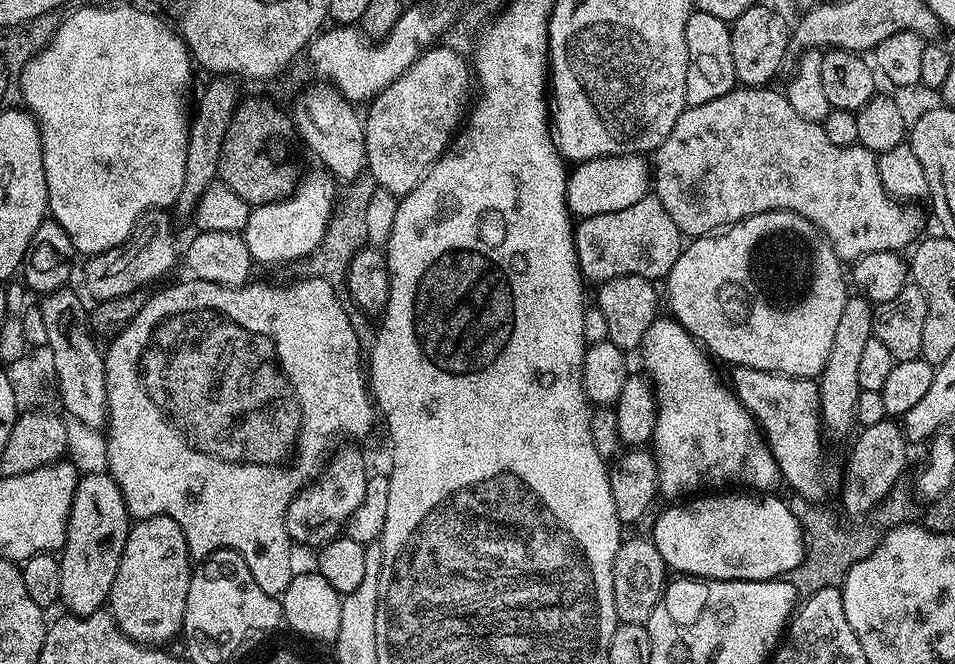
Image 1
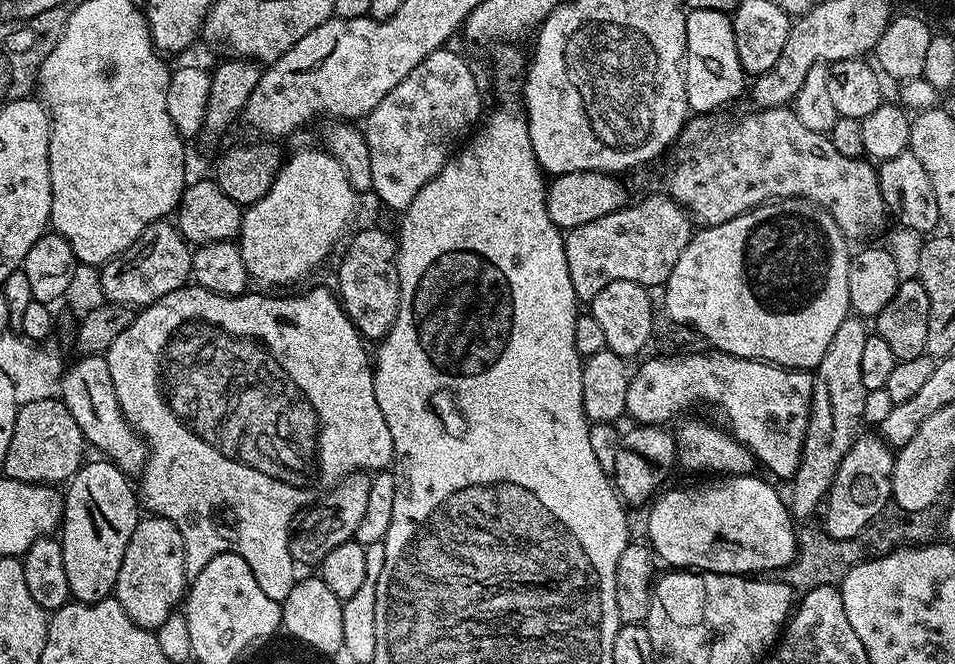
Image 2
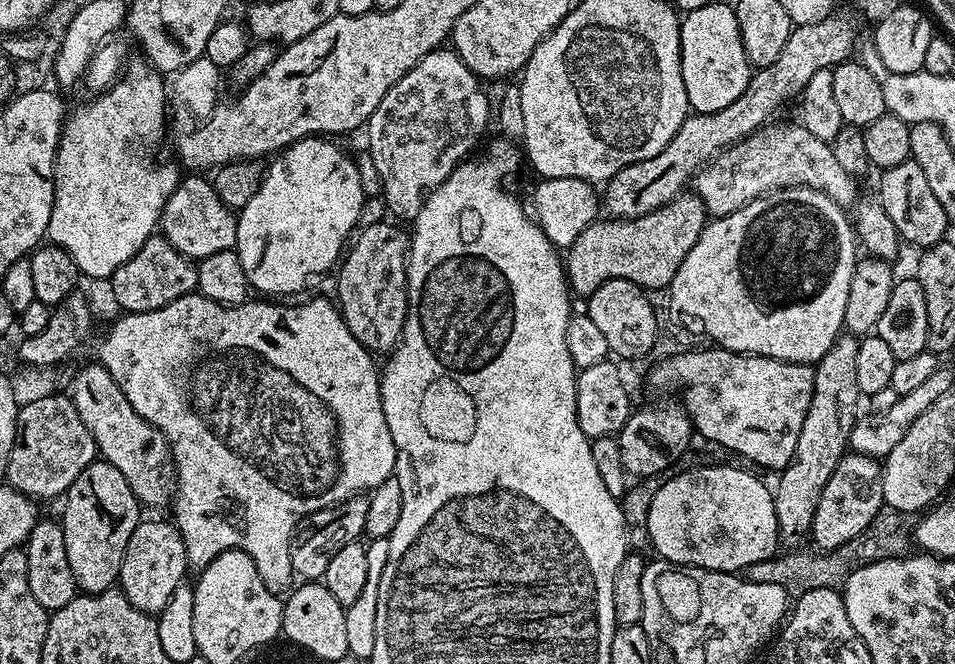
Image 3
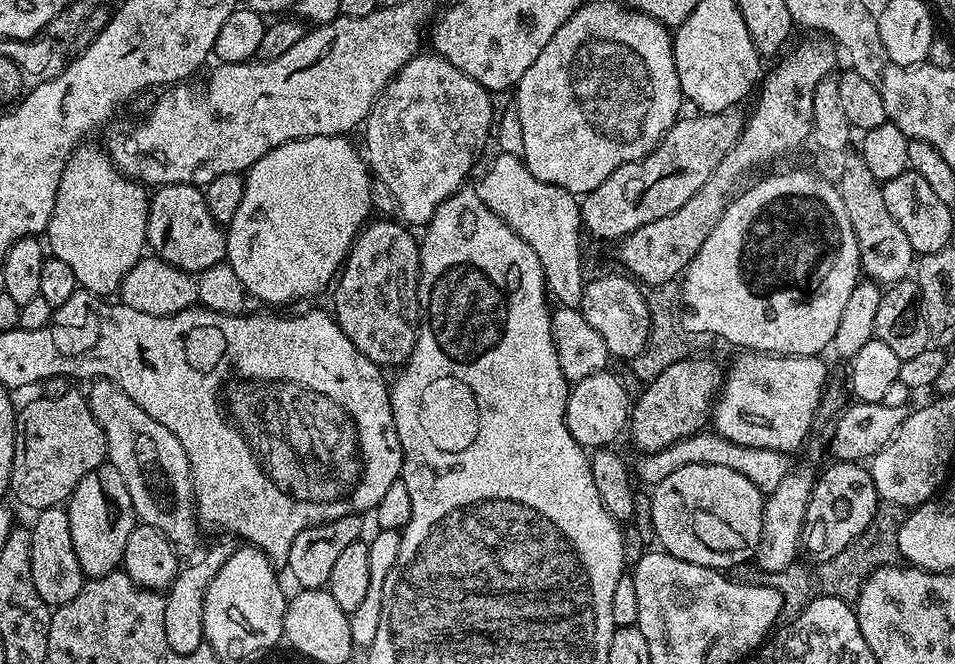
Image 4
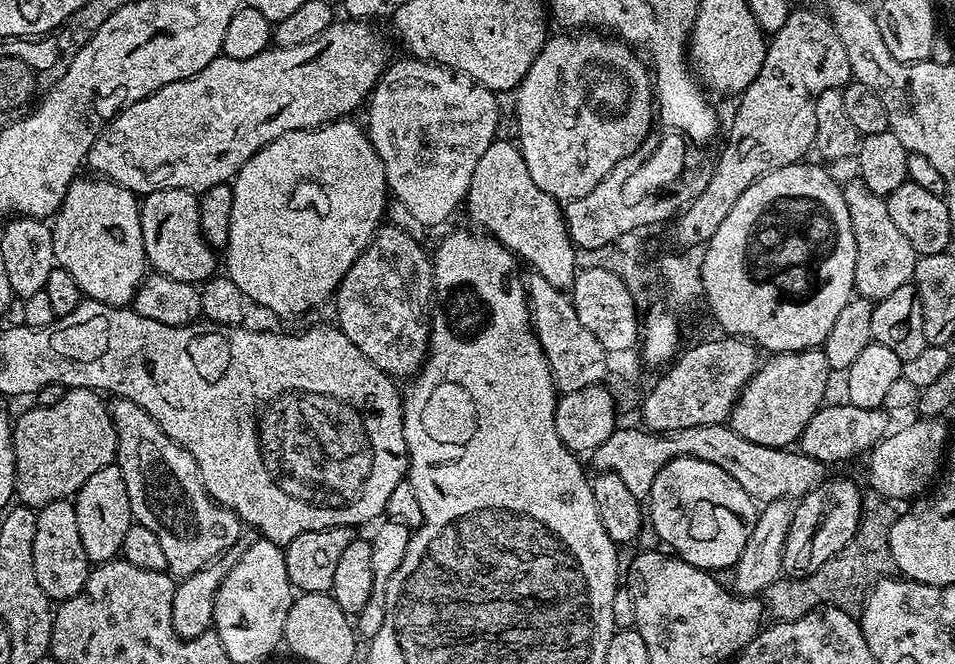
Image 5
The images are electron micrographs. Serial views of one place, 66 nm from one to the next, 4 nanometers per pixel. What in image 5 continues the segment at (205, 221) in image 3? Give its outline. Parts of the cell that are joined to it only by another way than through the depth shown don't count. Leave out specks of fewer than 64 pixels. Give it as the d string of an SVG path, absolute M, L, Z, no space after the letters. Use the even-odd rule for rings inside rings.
M177 188L149 192L140 200L140 221L144 258L153 273L197 286L217 275L217 253L206 242L198 220L197 193Z

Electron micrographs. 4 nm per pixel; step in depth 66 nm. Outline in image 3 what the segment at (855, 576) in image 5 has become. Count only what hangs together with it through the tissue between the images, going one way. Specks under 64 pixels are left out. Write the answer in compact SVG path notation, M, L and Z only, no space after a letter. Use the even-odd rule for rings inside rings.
M883 507L878 514L874 514L874 518L870 522L870 526L866 526L866 530L862 530L862 534L858 534L854 538L850 538L850 542L846 542L842 546L838 546L832 552L823 550L811 550L812 552L800 552L804 550L788 550L783 554L777 555L771 560L763 560L762 562L754 562L746 569L746 578L750 582L766 582L767 584L777 584L782 586L790 594L799 594L809 592L815 588L835 588L839 589L854 574L854 570L858 570L862 566L870 566L874 562L882 562L883 560L893 560L899 556L905 557L909 555L908 540L913 539L914 529L916 527L917 517L907 512L899 512L890 507Z

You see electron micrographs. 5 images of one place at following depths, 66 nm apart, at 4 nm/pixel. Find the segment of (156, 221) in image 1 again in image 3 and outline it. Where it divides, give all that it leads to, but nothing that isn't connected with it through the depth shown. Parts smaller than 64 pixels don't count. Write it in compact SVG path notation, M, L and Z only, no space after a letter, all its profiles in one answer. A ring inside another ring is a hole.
M153 234L127 262L110 277L112 296L125 313L158 310L178 298L197 291L196 264L183 256L162 234Z

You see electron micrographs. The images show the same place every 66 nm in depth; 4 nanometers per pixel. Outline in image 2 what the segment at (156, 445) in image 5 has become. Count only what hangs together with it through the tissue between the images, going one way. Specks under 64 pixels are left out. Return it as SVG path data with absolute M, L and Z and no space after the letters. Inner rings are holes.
M81 355L80 360L63 369L59 399L64 401L66 410L74 414L78 430L82 430L85 441L97 448L99 455L110 460L126 474L136 474L150 459L150 449L144 437L132 427L118 406L118 396L114 394L114 382L110 378L110 366L103 355Z

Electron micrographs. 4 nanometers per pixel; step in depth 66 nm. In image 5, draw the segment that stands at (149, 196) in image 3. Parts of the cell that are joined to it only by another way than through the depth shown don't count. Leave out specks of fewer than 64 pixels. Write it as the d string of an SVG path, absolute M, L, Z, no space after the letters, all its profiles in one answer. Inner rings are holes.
M77 178L66 190L66 198L59 212L51 221L55 263L69 272L78 282L81 293L87 299L117 306L131 305L141 280L146 275L142 222L140 221L140 200L137 193L118 186L113 180Z

